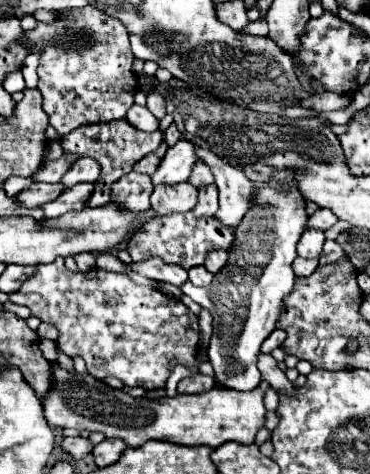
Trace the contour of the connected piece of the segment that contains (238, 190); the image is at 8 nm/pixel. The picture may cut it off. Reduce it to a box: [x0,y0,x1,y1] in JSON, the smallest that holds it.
[195,147,253,229]

